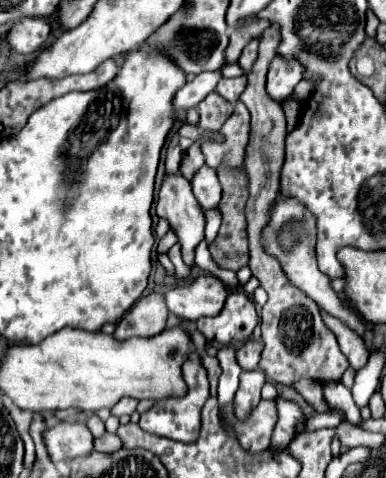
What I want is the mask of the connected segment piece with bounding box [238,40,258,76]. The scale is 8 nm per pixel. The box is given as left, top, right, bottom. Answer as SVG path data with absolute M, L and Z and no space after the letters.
M252 40L252 42L242 50L242 56L240 56L240 60L238 60L240 68L244 70L244 76L250 74L252 66L254 66L254 62L256 62L256 54L258 54L258 40Z

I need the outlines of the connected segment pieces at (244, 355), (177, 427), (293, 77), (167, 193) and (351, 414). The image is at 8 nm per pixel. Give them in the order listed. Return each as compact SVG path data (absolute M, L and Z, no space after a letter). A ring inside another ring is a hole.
M248 340L248 344L244 344L240 350L238 350L238 364L242 370L256 370L258 368L258 362L260 362L260 352L262 352L262 342L256 342L256 340Z
M196 352L190 354L188 362L184 364L184 380L188 384L188 394L184 398L172 398L172 400L160 400L156 402L148 412L144 412L140 416L138 426L144 432L156 434L156 436L164 436L170 440L178 440L178 442L196 442L200 436L200 412L204 402L208 400L208 376L206 370L200 364L200 356Z
M276 56L270 64L268 70L268 82L266 82L266 92L272 100L276 102L284 102L294 86L302 80L302 66L298 62L290 62L290 60L282 60L280 56Z
M166 174L158 192L156 214L170 222L182 244L182 258L188 266L194 264L194 248L204 238L204 214L198 200L192 196L190 182L180 174Z
M326 380L326 382L322 382L322 390L324 390L324 398L326 398L328 406L344 406L346 418L353 424L360 424L363 421L360 410L352 398L351 391L342 382Z

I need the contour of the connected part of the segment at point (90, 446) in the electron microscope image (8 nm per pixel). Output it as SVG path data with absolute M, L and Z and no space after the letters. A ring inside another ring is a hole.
M58 422L44 432L44 442L54 462L66 462L94 452L94 436L84 422Z

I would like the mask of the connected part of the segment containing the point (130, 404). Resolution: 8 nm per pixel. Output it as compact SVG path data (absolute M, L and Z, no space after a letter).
M124 398L124 400L120 400L114 408L112 408L112 416L122 416L122 414L132 414L134 410L136 410L136 400L132 400L132 398Z

